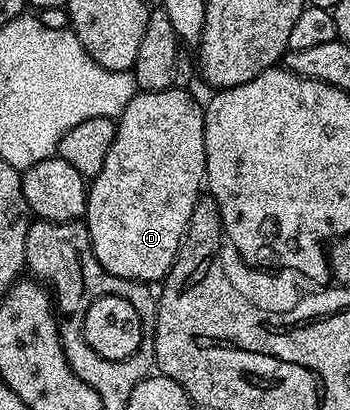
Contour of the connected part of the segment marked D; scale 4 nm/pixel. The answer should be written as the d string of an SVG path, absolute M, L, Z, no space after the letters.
M170 87L163 91L146 93L138 91L135 96L127 103L127 107L121 116L116 118L115 139L111 143L111 151L107 151L107 159L103 159L103 167L97 177L92 178L91 184L87 189L85 199L85 225L89 228L89 238L95 259L111 275L122 277L128 281L143 281L146 283L164 282L169 268L177 260L177 250L181 248L181 243L185 239L185 232L191 219L191 211L195 211L197 198L202 196L203 182L205 181L205 111L202 102L197 102L192 97L189 89L179 89Z

